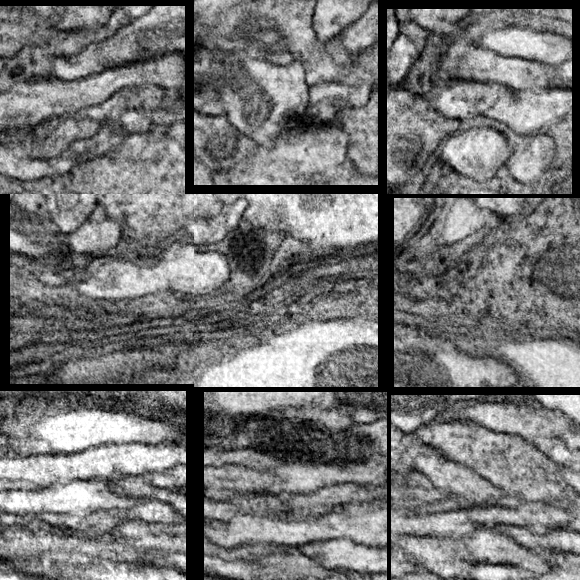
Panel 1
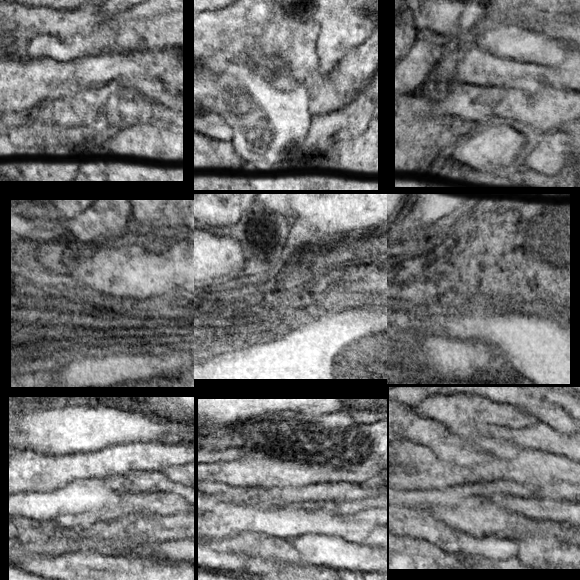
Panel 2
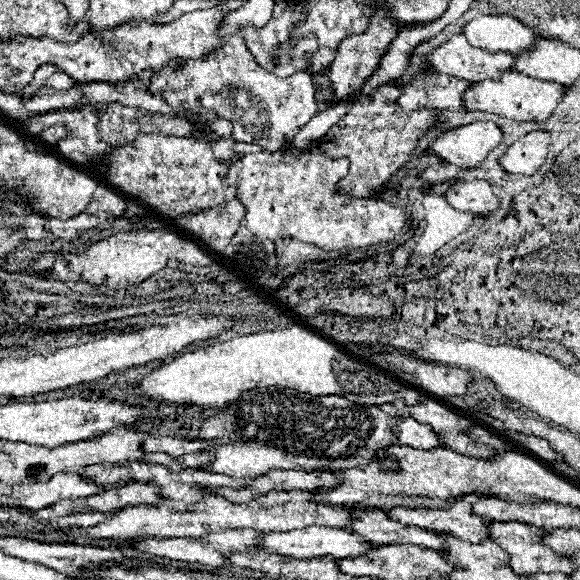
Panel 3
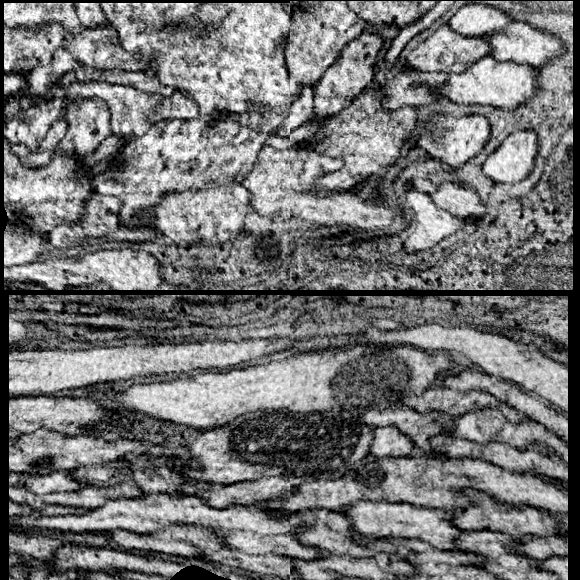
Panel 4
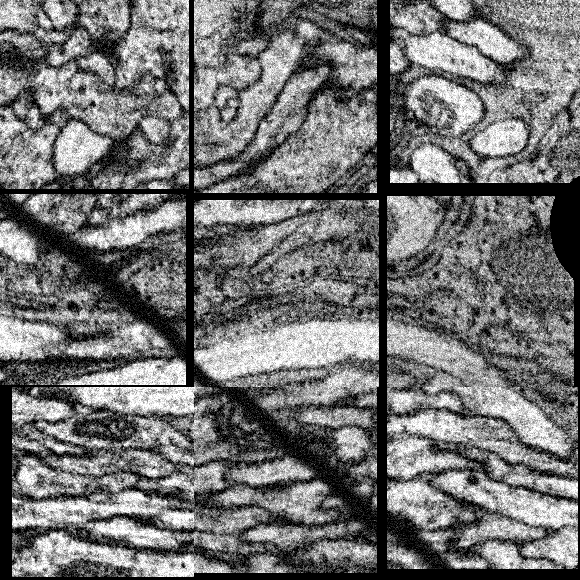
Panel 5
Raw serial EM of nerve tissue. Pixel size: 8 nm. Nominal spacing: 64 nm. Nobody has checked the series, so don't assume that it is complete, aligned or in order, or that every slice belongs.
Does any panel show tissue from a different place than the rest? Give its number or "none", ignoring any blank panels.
none

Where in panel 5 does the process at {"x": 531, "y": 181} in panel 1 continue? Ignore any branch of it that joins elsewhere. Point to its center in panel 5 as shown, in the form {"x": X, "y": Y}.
{"x": 505, "y": 138}

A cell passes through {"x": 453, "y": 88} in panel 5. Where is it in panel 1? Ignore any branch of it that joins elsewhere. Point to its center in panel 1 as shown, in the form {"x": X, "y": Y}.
{"x": 478, "y": 154}

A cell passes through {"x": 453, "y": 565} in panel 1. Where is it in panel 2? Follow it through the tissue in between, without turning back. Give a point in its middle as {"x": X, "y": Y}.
{"x": 402, "y": 521}

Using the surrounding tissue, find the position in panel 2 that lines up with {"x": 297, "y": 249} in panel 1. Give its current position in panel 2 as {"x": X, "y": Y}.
{"x": 306, "y": 237}

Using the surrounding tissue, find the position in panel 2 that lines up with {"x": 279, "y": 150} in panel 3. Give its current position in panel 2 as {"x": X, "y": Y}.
{"x": 277, "y": 161}

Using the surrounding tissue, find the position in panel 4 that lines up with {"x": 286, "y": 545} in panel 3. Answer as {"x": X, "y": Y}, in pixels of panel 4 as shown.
{"x": 278, "y": 551}

